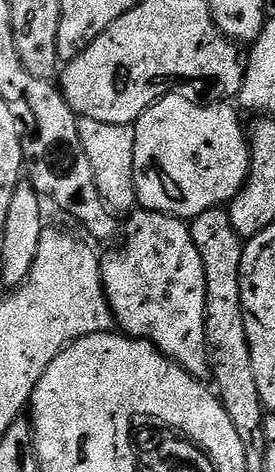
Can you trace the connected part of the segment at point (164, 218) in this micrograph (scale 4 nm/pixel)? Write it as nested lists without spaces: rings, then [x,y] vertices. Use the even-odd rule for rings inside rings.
[[[135,209],[133,213],[125,219],[124,225],[120,230],[120,243],[122,247],[119,250],[110,250],[101,259],[102,267],[102,287],[106,289],[106,299],[110,305],[110,310],[114,314],[114,321],[117,329],[121,333],[132,337],[141,338],[144,342],[150,342],[157,348],[165,358],[170,358],[177,366],[186,369],[193,378],[203,380],[211,377],[210,372],[210,349],[206,347],[206,333],[204,332],[204,320],[206,319],[206,281],[204,280],[204,264],[200,260],[200,252],[196,252],[196,244],[192,244],[189,225],[181,218],[174,218],[171,214],[161,214],[155,210]]]

